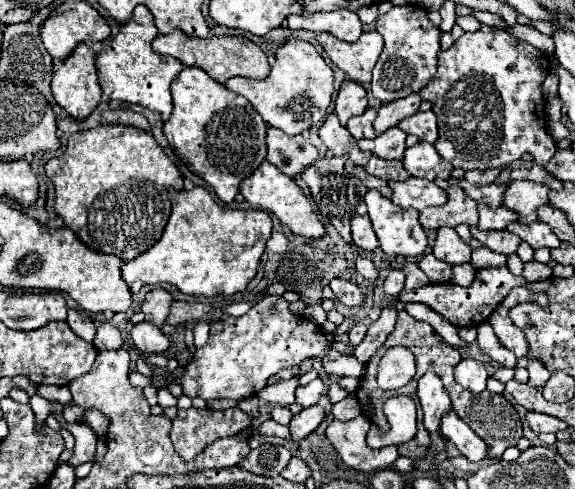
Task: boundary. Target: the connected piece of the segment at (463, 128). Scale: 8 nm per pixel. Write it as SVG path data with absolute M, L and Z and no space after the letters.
M481 26L477 32L465 32L449 50L439 52L437 74L421 88L419 96L433 104L433 112L439 120L439 140L435 142L441 158L463 170L487 170L503 168L525 152L533 154L533 160L545 166L555 154L555 142L545 130L543 118L543 92L541 84L549 74L549 60L535 46L513 38L505 30Z

